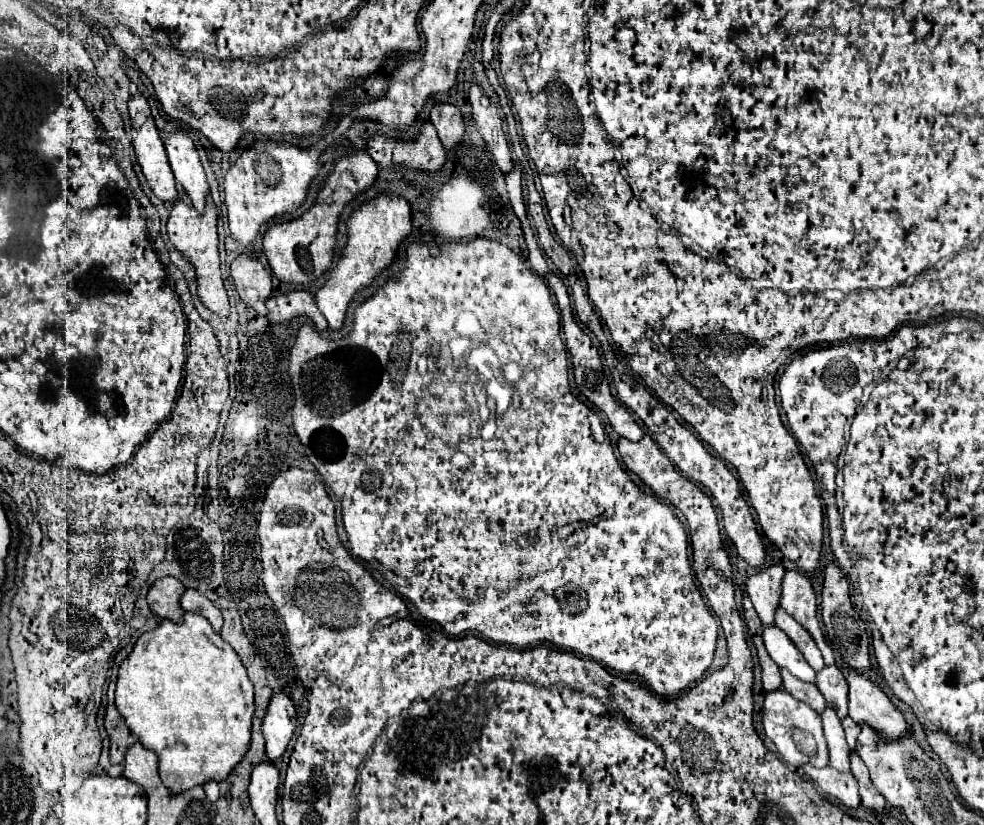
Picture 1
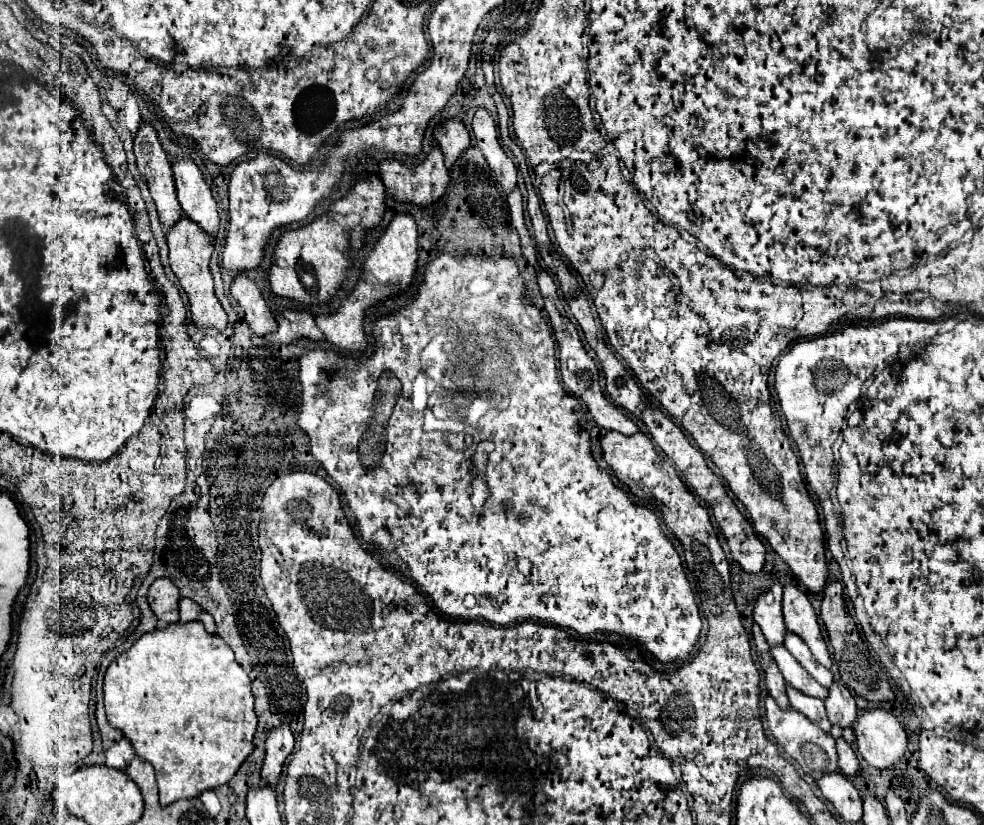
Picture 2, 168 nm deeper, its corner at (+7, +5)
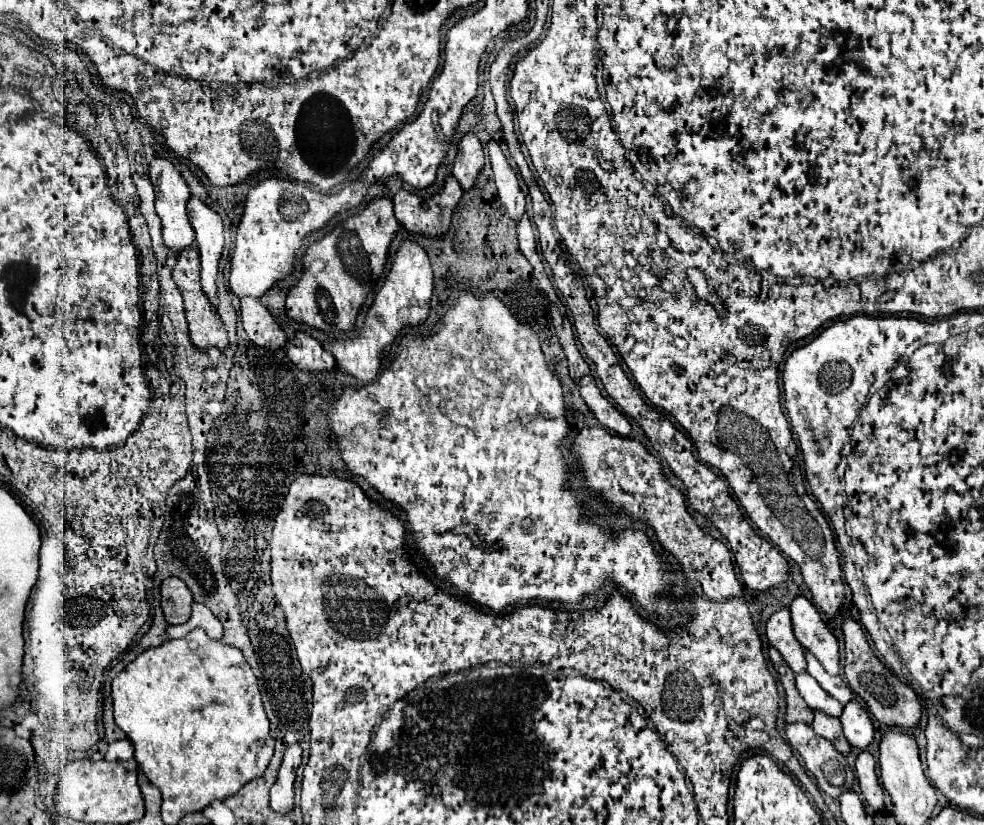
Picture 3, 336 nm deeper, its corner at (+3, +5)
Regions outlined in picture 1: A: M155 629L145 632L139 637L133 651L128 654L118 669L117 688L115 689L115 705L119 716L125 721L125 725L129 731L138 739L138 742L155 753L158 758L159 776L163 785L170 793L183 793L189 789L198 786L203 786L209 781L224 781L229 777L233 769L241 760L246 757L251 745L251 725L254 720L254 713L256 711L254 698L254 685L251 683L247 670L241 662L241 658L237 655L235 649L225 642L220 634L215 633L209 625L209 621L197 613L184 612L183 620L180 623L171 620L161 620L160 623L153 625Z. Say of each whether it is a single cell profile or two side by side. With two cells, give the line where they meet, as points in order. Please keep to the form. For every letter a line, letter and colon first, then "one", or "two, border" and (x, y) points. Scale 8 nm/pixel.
A: one

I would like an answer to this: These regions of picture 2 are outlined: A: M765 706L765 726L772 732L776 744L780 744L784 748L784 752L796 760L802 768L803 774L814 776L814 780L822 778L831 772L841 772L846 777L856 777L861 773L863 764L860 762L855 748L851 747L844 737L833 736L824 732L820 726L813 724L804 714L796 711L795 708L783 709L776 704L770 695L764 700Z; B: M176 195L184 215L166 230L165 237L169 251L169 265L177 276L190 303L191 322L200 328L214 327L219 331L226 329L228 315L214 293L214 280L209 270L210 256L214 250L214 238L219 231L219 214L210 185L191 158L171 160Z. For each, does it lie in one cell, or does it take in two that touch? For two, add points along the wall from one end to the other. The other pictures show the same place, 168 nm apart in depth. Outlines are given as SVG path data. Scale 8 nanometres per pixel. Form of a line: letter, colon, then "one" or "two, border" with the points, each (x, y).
A: two, border (835, 736), (834, 746), (838, 770)
B: two, border (184, 213), (198, 224), (213, 238)

